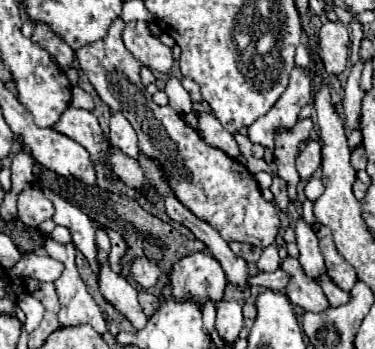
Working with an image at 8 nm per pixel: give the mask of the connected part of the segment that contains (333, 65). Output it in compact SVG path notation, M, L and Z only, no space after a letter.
M326 21L320 27L320 59L330 75L340 75L348 63L348 29L340 21Z

